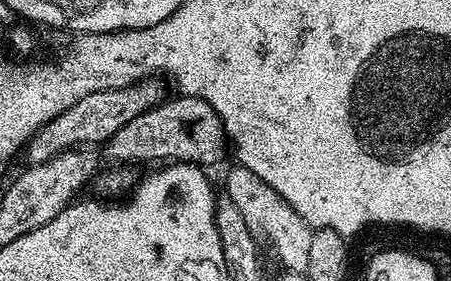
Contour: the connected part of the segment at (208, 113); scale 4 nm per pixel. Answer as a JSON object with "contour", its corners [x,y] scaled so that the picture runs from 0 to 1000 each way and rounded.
{"contour":[[[395,338],[310,402],[310,416],[293,416],[284,445],[257,459],[253,484],[235,498],[231,534],[253,587],[348,584],[353,573],[459,587],[483,580],[506,552],[506,498],[479,388],[470,388],[461,359]]]}

